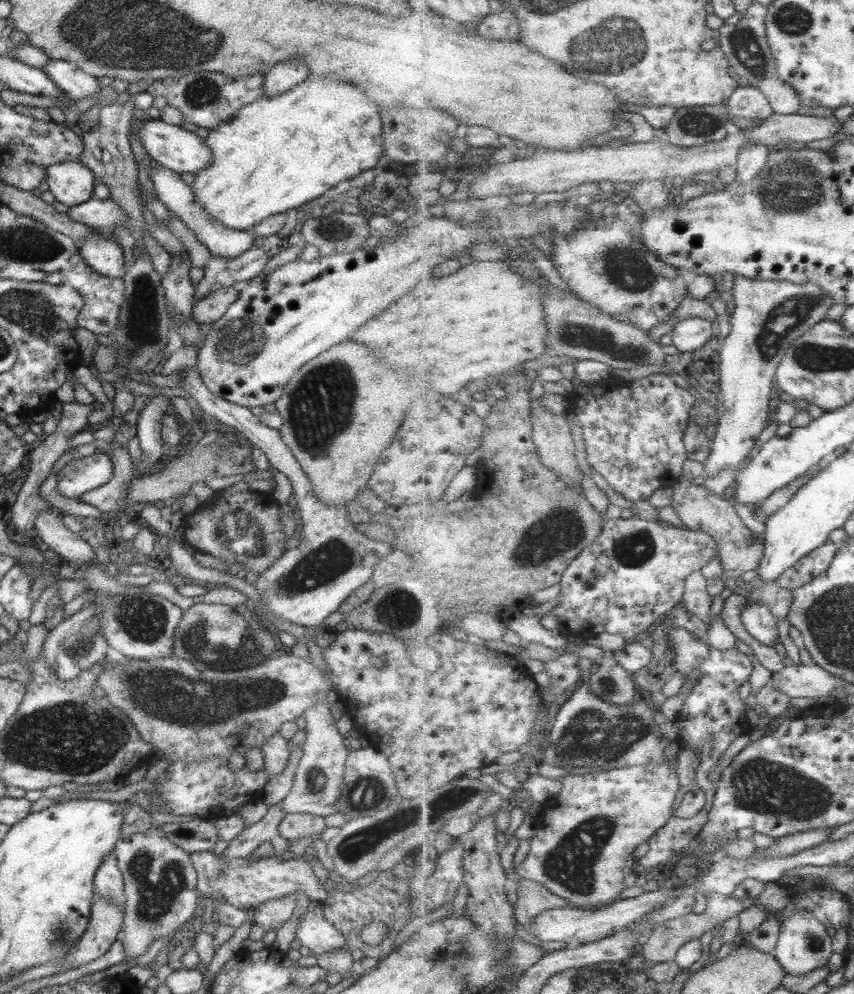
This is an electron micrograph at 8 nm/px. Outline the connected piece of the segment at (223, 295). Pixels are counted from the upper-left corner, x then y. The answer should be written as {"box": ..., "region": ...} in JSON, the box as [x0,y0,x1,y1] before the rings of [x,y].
{"box":[192,287,240,326],"region":[[[225,287],[215,290],[193,304],[192,320],[197,325],[211,326],[237,301],[240,287]]]}

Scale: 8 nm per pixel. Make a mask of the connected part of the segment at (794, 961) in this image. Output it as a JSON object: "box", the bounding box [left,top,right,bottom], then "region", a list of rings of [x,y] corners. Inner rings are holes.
{"box":[774,909,833,976],"region":[[[803,909],[787,915],[787,919],[780,925],[780,935],[776,943],[774,955],[780,961],[785,972],[799,976],[800,974],[809,974],[829,962],[833,956],[833,940],[827,932],[825,926],[811,911]]]}

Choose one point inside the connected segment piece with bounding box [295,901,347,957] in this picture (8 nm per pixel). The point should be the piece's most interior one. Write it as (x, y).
(313, 932)

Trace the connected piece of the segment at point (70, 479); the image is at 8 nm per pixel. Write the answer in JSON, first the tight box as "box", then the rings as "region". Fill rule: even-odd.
{"box":[55,450,112,499],"region":[[[97,450],[89,456],[71,459],[56,474],[55,492],[63,498],[78,499],[81,494],[105,484],[112,475],[109,453]]]}

